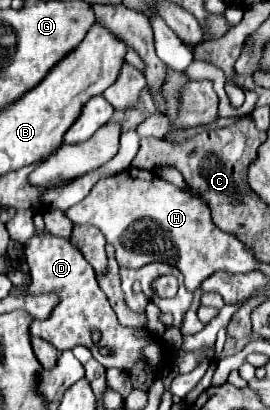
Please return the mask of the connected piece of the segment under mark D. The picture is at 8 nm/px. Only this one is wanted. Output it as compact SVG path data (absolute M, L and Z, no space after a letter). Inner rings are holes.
M34 236L26 242L26 260L32 272L32 294L40 292L56 292L60 296L60 304L54 308L54 312L42 320L42 322L32 322L30 332L32 336L40 336L46 342L54 344L60 352L62 350L72 350L72 346L86 346L90 348L92 356L102 364L102 366L114 366L122 372L130 372L132 366L138 360L144 360L142 356L142 346L154 340L154 334L148 334L144 340L136 338L136 328L124 328L120 326L116 312L112 310L106 294L100 290L96 282L96 274L92 266L84 260L80 250L72 246L64 238L56 236ZM98 328L102 332L102 338L98 342L92 340L90 330ZM102 348L112 348L112 356L104 356Z

